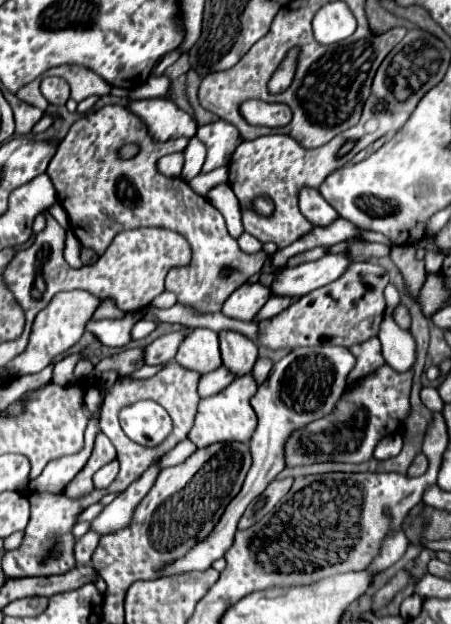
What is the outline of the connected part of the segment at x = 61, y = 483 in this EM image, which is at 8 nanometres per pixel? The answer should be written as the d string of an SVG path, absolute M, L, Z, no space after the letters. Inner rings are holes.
M102 403L98 412L89 417L88 425L85 430L85 445L79 453L63 457L63 459L55 459L47 465L47 469L29 483L31 491L51 491L51 493L59 493L67 487L67 483L85 467L85 463L91 457L93 445L95 445L95 437L99 433L99 420L102 409Z

